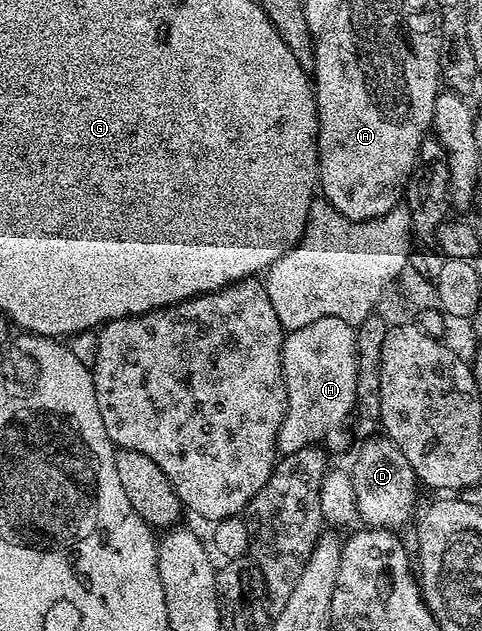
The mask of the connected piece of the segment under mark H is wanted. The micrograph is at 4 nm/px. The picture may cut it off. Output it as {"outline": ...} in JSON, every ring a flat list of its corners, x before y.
{"outline":[[326,316,306,327,291,330,282,347,282,375,288,406,280,424,277,450,281,454,305,449,308,445,340,453,354,440,356,366,355,326]]}

